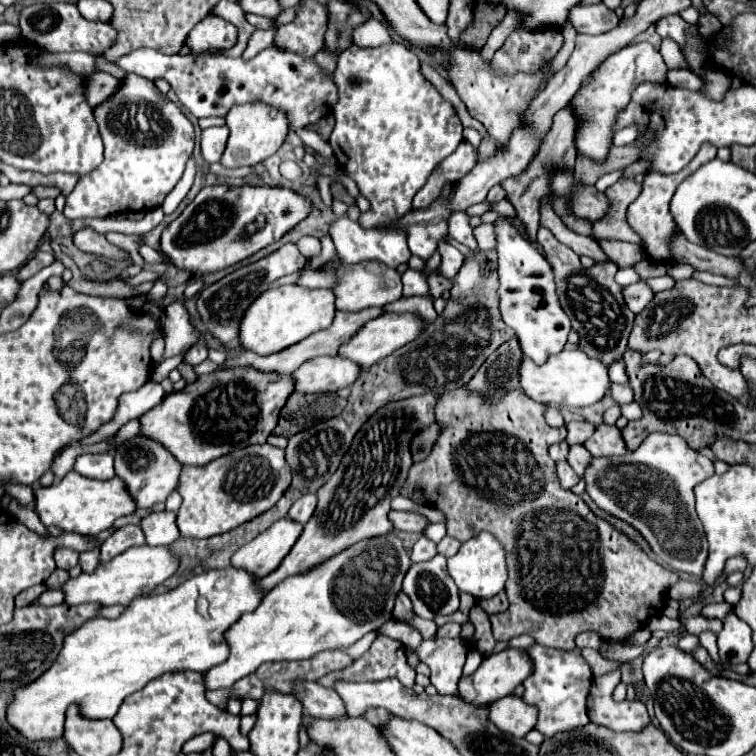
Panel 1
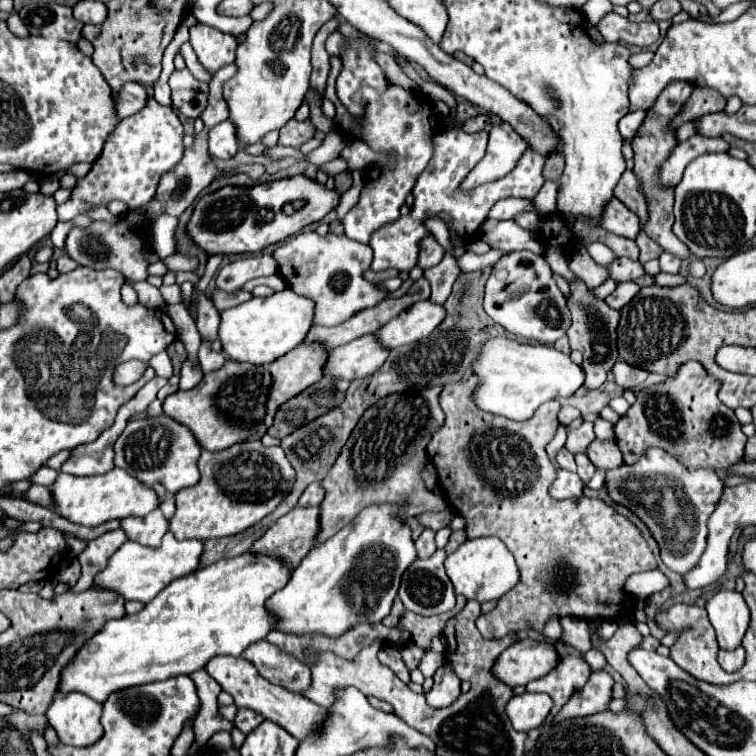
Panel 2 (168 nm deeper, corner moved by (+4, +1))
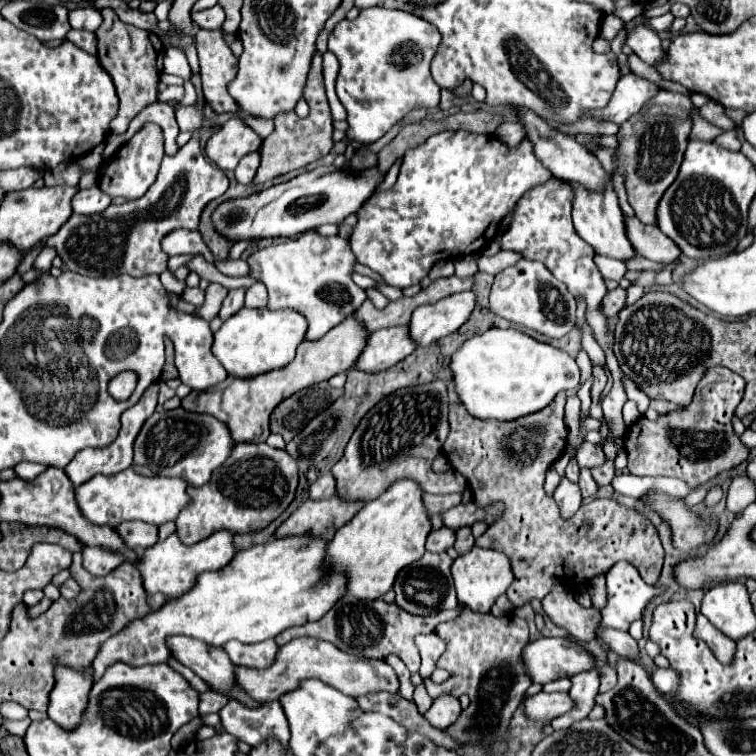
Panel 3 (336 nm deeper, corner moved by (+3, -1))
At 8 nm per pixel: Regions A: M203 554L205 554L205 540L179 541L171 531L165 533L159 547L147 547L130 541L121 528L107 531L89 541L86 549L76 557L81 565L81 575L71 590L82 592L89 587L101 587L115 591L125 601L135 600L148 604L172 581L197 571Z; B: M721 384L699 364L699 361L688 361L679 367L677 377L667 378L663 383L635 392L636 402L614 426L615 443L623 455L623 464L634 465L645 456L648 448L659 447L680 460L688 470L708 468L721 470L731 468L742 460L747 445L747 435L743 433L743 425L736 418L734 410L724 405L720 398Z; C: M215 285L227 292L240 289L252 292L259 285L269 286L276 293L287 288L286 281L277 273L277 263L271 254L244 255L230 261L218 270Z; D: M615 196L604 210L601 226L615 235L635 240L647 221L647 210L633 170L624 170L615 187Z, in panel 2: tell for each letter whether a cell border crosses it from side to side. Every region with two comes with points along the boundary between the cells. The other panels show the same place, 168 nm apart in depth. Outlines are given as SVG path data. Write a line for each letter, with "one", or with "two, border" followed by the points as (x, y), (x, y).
A: two, border (128, 539), (94, 578), (93, 586)
B: one
C: two, border (276, 273), (252, 278), (241, 288)
D: two, border (616, 197), (639, 218), (642, 224)

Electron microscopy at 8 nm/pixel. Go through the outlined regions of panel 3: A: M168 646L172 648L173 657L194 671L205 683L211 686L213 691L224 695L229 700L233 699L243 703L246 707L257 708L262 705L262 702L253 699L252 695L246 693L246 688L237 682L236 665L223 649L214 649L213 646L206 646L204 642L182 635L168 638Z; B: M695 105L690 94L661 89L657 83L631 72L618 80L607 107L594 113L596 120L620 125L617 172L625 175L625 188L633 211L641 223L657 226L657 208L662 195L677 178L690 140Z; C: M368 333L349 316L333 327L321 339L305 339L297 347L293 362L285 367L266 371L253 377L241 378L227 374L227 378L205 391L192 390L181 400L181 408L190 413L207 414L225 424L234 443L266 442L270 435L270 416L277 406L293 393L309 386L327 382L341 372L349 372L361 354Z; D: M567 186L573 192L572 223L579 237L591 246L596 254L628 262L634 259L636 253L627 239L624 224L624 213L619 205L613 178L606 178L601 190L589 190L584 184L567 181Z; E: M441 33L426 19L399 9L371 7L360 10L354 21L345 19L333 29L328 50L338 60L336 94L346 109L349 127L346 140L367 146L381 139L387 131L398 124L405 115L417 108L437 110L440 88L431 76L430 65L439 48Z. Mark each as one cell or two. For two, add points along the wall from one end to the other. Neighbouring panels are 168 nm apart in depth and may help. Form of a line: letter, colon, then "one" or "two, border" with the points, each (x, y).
A: one
B: two, border (660, 88), (638, 113), (627, 118), (620, 125)
C: one
D: one
E: one

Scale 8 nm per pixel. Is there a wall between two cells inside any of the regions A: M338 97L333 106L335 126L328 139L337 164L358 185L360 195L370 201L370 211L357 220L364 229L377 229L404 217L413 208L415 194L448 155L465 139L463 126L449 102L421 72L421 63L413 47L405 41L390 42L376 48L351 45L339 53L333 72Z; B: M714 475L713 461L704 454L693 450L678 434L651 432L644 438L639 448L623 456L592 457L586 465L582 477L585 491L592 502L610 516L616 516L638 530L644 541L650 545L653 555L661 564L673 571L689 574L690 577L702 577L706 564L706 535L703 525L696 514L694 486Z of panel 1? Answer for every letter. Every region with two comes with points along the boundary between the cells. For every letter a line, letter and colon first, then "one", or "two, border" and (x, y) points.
A: one
B: one

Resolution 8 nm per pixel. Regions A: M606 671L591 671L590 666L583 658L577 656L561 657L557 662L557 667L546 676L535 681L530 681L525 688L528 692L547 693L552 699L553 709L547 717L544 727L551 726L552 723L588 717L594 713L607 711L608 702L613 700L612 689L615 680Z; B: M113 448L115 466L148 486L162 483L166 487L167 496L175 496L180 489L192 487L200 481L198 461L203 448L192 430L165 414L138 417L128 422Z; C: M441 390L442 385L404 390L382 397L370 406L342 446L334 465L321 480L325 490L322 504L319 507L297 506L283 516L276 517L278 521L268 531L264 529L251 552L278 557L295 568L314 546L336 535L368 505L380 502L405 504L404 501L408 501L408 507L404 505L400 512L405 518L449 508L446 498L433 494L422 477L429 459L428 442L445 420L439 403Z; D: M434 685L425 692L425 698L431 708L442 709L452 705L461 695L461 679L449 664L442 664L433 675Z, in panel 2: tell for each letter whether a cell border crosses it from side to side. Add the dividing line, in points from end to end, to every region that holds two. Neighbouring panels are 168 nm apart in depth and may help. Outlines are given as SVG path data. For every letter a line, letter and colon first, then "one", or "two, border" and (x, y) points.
A: two, border (591, 671), (583, 686), (578, 688), (567, 699), (554, 716), (554, 722)
B: one
C: two, border (319, 507), (319, 532), (315, 539), (315, 545)
D: one

